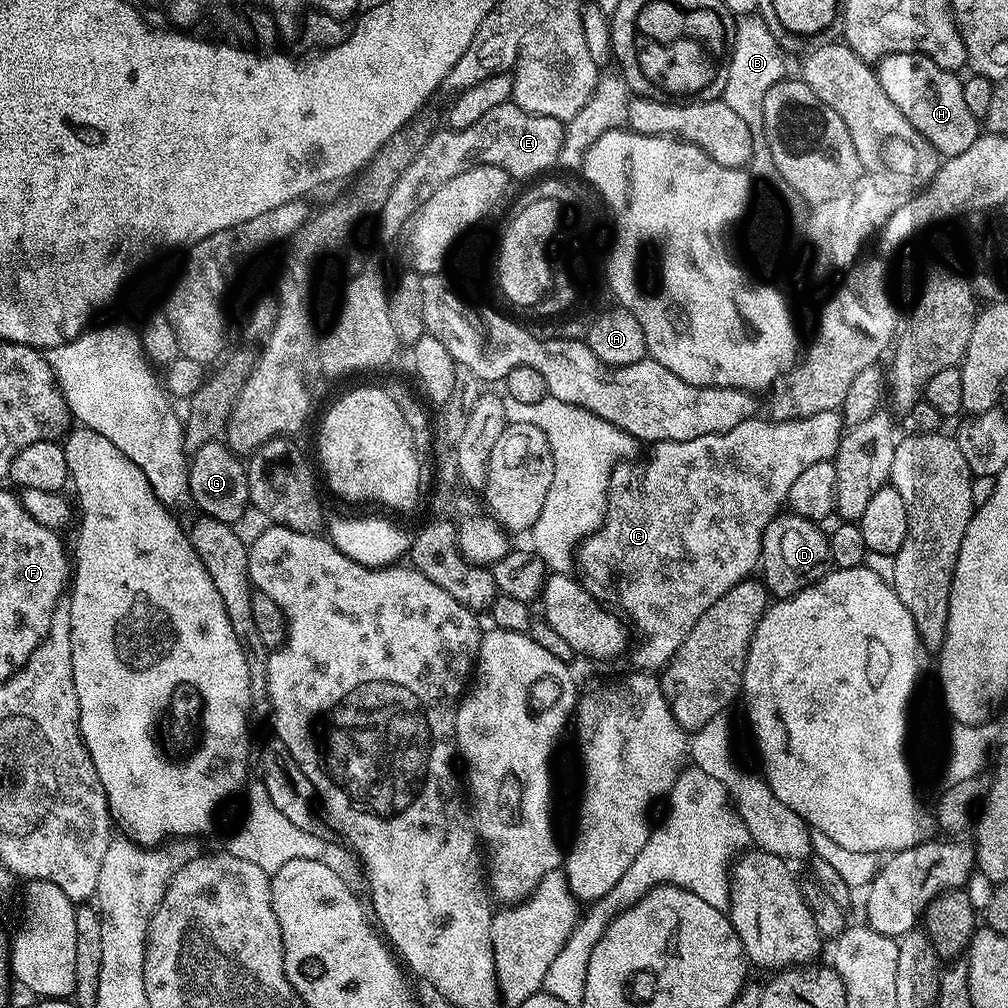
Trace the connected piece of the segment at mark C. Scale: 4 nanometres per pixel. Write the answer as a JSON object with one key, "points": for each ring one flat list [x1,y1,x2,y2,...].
{"points":[[839,411,810,414,806,418,797,420,758,419,748,419,735,426,734,429,726,430,725,433,706,434,702,438,690,438,686,442,663,440,661,444,651,445,652,453,649,454,648,461,644,464,644,473,640,476,640,492,636,492,636,476,634,473,628,472,627,463,621,462,612,469,608,487,608,511,604,513,604,522,600,525,599,530,581,540,574,557,574,564,578,569,578,579,586,591,605,606,617,604,621,608,619,611,627,617,630,624,630,619,632,619,631,627,633,629,636,627,640,631,640,645,636,649,634,649,635,647,631,649,631,652,633,651,631,667,633,669,643,670,649,674,656,674,663,670,674,658,678,646,682,646,682,642,686,642,686,634,690,634,690,630,694,630,694,622,698,622,698,618,702,618,702,614,706,614,706,610,710,610,710,606,714,606,714,602,718,602,718,598,722,598,722,594,726,594,726,590,730,590,730,586,749,579,757,571,758,565,761,563,764,531,772,517,785,507,790,494,790,486,794,486,795,480,802,475,802,470,806,470,806,466,814,466,818,462,832,460,835,457,840,445,840,437,846,428]]}

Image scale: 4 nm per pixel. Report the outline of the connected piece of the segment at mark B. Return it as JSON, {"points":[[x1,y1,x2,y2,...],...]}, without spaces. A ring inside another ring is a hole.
{"points":[[760,14,745,15,737,23,730,40,728,78,722,98,730,110,756,134,763,129,762,103,765,102,766,93,771,86,785,79,786,62,773,32]]}

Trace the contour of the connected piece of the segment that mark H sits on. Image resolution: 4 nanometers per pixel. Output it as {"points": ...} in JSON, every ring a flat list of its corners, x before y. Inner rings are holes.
{"points":[[899,52,883,57,876,68,876,77,890,102,902,110,906,122,934,146,941,157,970,150,978,135,978,118,970,114,962,94,962,80,955,72,942,70,923,52]]}

